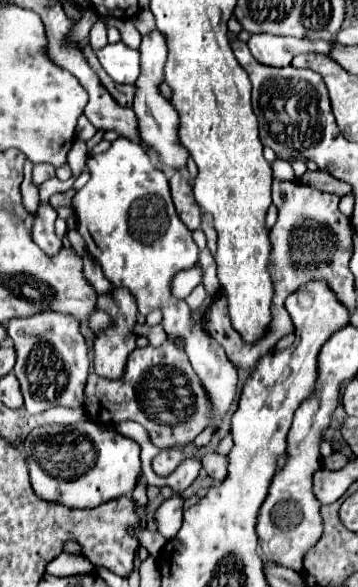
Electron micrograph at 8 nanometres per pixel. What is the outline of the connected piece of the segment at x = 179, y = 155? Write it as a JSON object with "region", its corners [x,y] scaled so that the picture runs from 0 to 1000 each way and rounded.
{"region":[[[433,49],[433,56],[399,60],[388,87],[394,87],[394,131],[377,141],[383,158],[377,158],[372,189],[377,189],[383,206],[388,206],[394,237],[416,247],[422,264],[439,264],[433,274],[439,274],[444,284],[506,288],[506,284],[517,284],[528,261],[522,261],[522,254],[511,247],[500,247],[500,233],[494,233],[500,196],[483,186],[483,179],[472,175],[472,169],[461,169],[444,158],[444,145],[455,141],[455,111],[461,111],[461,101],[466,101],[466,77],[461,77],[461,66],[444,56],[444,49]]]}

